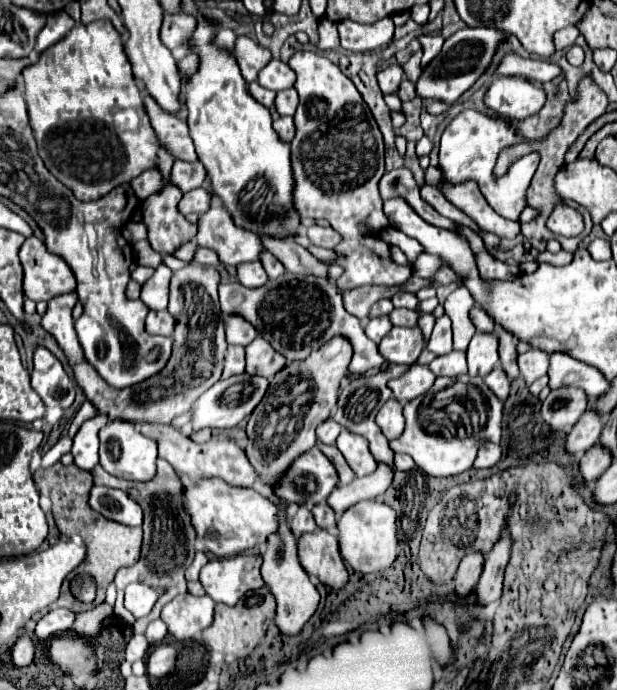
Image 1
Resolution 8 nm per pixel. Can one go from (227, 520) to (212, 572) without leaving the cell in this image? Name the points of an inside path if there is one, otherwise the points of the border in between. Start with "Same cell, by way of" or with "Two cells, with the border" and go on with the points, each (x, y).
Two cells, with the border (212, 556), (230, 557), (241, 553), (254, 551)

